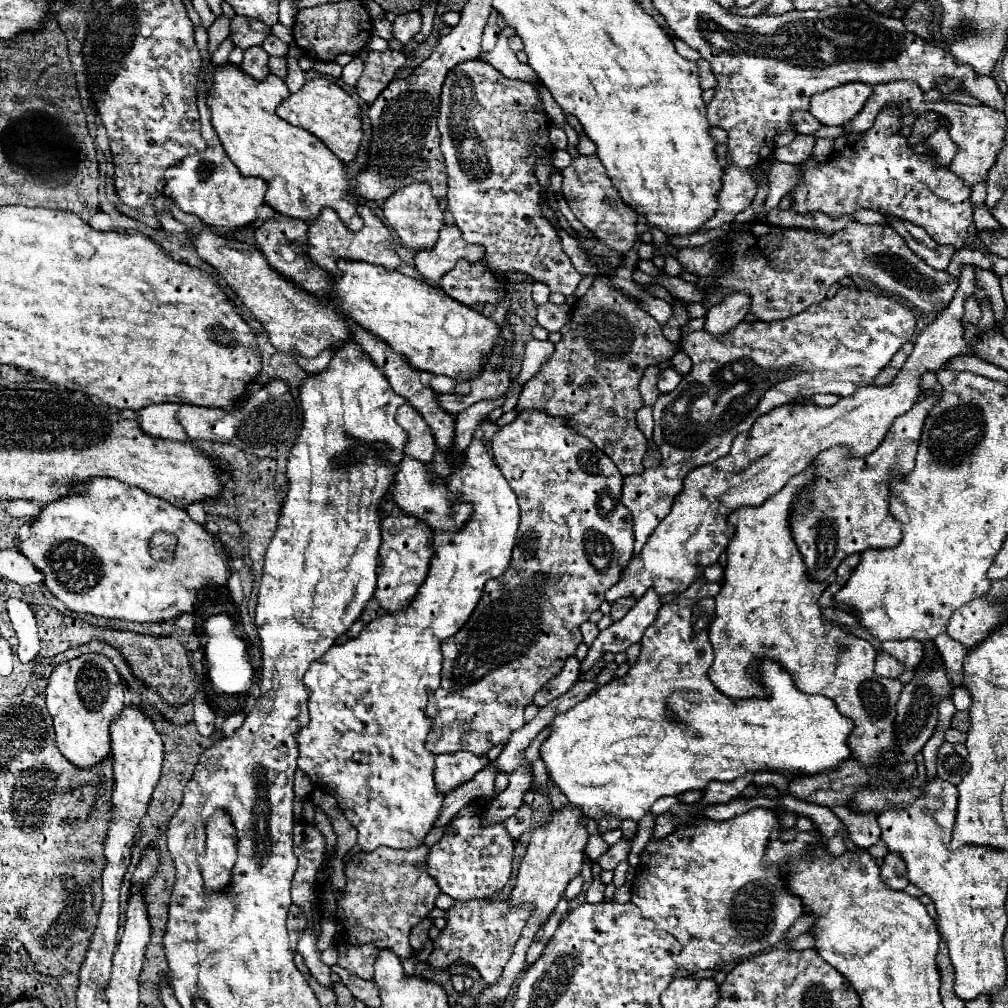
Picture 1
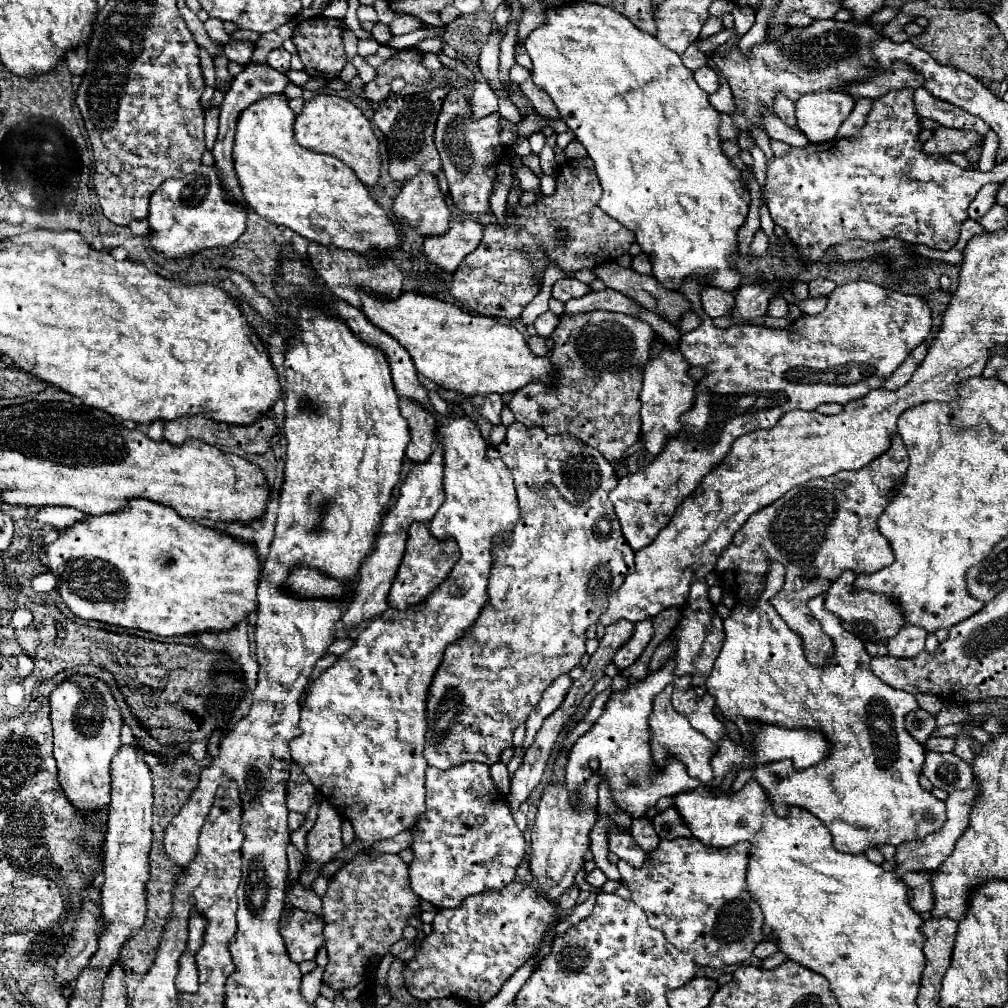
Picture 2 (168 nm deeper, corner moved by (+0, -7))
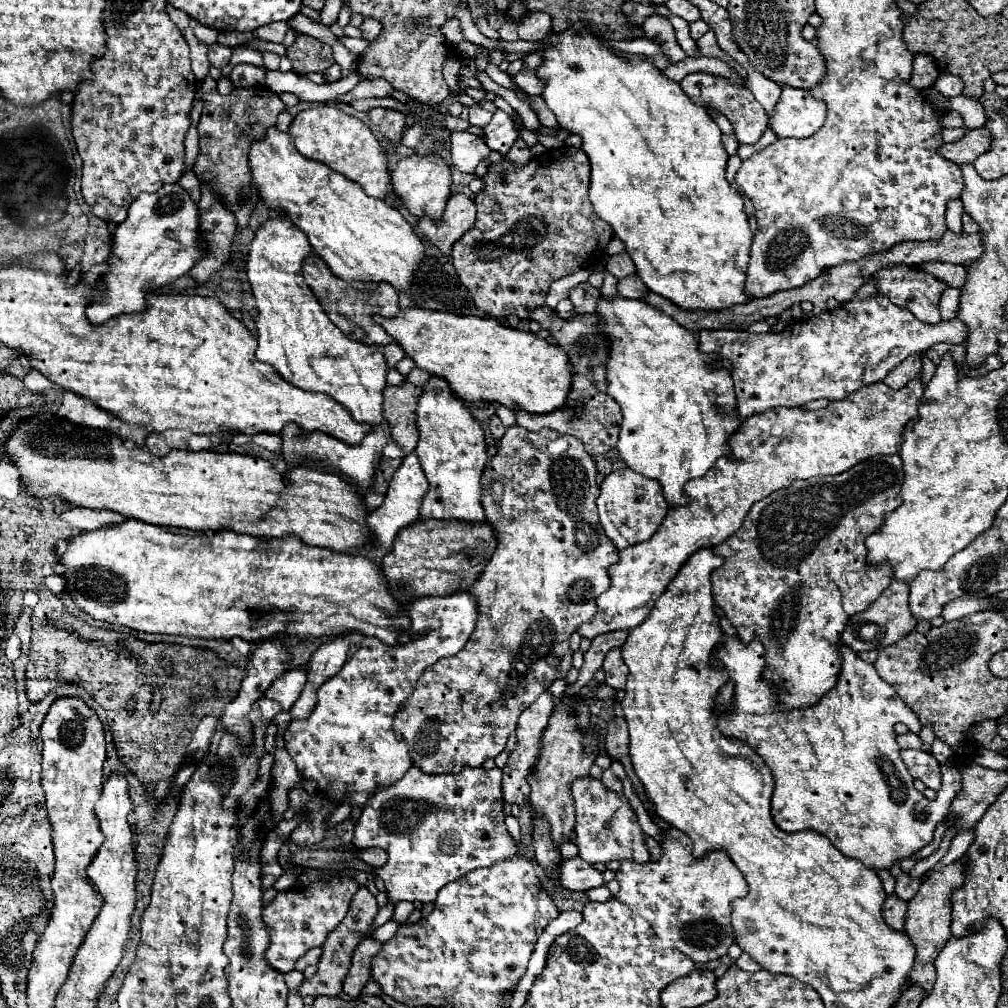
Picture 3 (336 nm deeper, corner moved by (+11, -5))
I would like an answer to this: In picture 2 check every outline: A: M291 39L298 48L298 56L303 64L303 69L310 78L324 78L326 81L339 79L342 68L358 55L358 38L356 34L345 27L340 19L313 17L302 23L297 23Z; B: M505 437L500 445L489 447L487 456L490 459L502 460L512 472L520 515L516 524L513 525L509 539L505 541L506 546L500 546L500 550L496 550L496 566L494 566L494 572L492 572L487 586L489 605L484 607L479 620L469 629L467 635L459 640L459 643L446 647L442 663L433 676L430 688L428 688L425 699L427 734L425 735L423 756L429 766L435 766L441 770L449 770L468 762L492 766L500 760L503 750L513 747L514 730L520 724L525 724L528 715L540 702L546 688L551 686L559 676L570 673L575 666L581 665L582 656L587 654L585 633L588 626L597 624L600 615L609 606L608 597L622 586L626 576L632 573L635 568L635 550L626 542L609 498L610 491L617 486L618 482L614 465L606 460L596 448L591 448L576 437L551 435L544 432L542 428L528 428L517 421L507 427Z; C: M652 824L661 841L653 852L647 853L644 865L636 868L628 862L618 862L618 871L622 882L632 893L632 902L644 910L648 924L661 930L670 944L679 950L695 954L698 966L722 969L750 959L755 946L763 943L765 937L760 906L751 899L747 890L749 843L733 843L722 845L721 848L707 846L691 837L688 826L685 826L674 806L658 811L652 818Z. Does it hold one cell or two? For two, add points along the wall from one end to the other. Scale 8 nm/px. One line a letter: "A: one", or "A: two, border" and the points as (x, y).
A: two, border (344, 26), (340, 35), (347, 61)
B: one
C: two, border (690, 837), (679, 836), (661, 840)

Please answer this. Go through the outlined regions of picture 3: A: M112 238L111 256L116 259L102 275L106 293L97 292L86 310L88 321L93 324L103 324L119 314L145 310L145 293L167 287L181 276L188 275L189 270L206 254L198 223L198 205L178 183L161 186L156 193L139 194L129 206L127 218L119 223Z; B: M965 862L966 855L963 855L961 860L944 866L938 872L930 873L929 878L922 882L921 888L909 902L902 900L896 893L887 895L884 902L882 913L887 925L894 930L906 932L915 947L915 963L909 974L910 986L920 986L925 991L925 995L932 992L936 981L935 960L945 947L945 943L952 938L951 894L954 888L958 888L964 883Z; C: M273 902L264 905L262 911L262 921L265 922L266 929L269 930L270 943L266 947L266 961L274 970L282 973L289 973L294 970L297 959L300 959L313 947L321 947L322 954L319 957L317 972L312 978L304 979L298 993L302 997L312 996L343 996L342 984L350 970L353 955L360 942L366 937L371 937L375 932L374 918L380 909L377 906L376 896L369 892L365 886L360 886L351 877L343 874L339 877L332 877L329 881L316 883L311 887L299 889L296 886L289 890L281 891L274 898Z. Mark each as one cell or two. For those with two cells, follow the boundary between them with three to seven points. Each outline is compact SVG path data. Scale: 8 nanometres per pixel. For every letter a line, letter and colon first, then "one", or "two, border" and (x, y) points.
A: one
B: two, border (908, 902), (903, 924), (904, 930)
C: two, border (359, 885), (350, 897), (345, 915), (326, 935), (321, 946)

